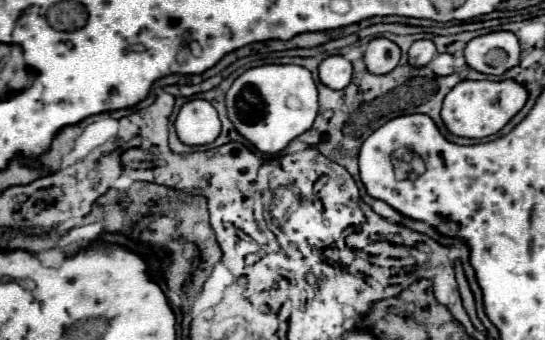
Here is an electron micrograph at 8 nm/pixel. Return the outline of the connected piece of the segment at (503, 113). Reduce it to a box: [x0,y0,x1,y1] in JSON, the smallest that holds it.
[442,80,528,138]

